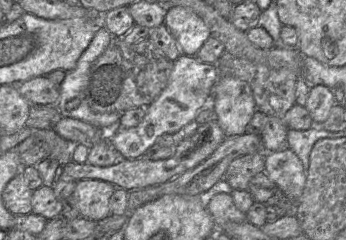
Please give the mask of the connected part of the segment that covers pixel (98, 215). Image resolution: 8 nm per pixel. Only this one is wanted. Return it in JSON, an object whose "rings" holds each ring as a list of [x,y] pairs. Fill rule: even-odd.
{"rings":[[[82,179],[76,182],[75,204],[82,217],[98,222],[111,215],[110,198],[117,187],[97,180]]]}

